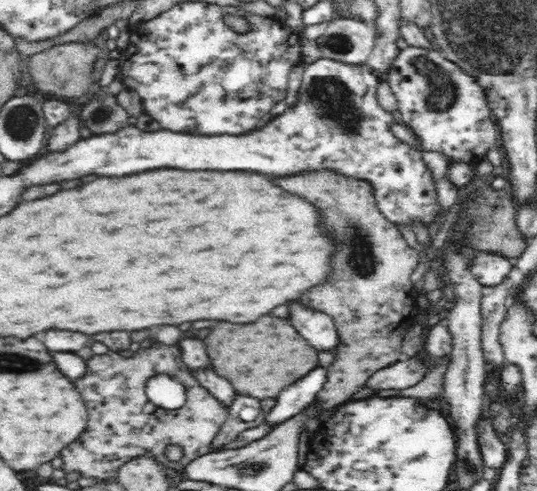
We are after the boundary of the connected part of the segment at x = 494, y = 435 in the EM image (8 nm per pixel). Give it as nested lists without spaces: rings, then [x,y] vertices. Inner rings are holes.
[[[485,419],[479,426],[481,426],[479,428],[480,448],[486,468],[502,470],[508,460],[509,449],[500,440],[501,433],[493,427],[490,421]]]

